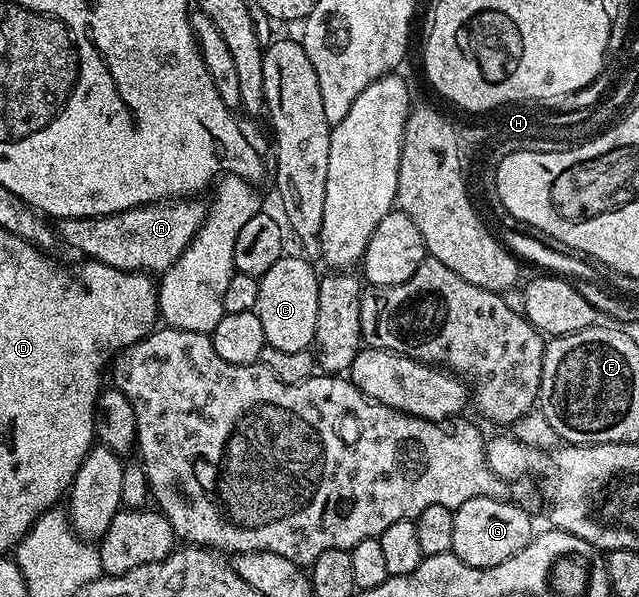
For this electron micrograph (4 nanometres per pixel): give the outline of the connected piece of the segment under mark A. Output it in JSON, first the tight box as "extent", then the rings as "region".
{"extent":[55,197,207,273],"region":[[[182,197],[163,203],[148,203],[146,207],[136,207],[120,211],[114,215],[104,215],[103,217],[67,217],[58,219],[55,223],[55,235],[61,239],[73,251],[85,255],[86,260],[103,265],[111,265],[120,271],[139,271],[146,273],[163,273],[187,249],[187,245],[193,239],[193,234],[201,228],[201,222],[206,217],[207,207],[200,203],[197,197]]]}

